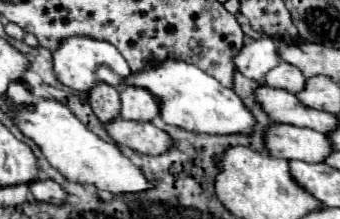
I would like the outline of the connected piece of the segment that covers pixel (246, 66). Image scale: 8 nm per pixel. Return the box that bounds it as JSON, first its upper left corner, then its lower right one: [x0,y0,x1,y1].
[235,35,283,79]

